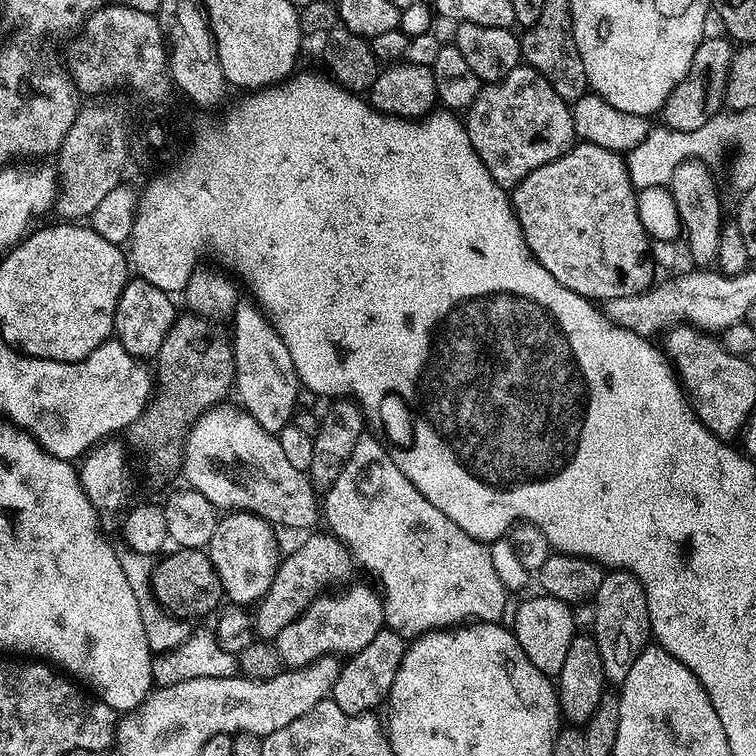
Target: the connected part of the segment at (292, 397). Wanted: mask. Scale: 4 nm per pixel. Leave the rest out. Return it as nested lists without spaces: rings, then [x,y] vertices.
[[[239,299],[232,315],[232,323],[234,322],[234,334],[231,335],[232,355],[235,358],[236,383],[234,385],[235,395],[238,394],[239,403],[245,412],[251,414],[256,422],[264,430],[277,435],[284,429],[293,419],[296,402],[298,400],[298,390],[300,391],[300,383],[297,378],[297,370],[294,366],[290,352],[286,349],[286,344],[276,330],[275,324],[265,314],[264,310],[255,304],[253,299]]]

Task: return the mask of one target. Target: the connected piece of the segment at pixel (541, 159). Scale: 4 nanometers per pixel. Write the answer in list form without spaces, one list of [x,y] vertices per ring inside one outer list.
[[[527,66],[510,70],[510,74],[498,82],[484,84],[472,105],[466,109],[466,127],[480,164],[486,166],[488,178],[506,190],[515,188],[522,178],[526,178],[526,174],[538,170],[538,166],[546,166],[546,162],[562,158],[562,154],[569,152],[577,139],[570,105],[558,98],[554,86],[550,86],[538,70]]]

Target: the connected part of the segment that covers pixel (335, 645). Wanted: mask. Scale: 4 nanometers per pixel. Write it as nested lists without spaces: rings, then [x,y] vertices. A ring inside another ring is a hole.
[[[349,583],[345,592],[336,592],[333,596],[321,594],[305,608],[304,612],[290,626],[282,630],[274,641],[276,652],[289,669],[304,668],[323,656],[351,654],[362,650],[385,627],[384,602],[381,593],[375,587]]]

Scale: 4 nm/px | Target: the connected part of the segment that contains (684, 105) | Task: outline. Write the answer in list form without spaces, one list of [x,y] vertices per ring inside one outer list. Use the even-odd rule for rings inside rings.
[[[720,37],[701,40],[692,59],[688,77],[678,84],[662,109],[663,123],[674,131],[698,130],[710,118],[721,111],[728,85],[728,71],[732,65],[734,44],[731,39]],[[712,76],[716,76],[716,80]]]

